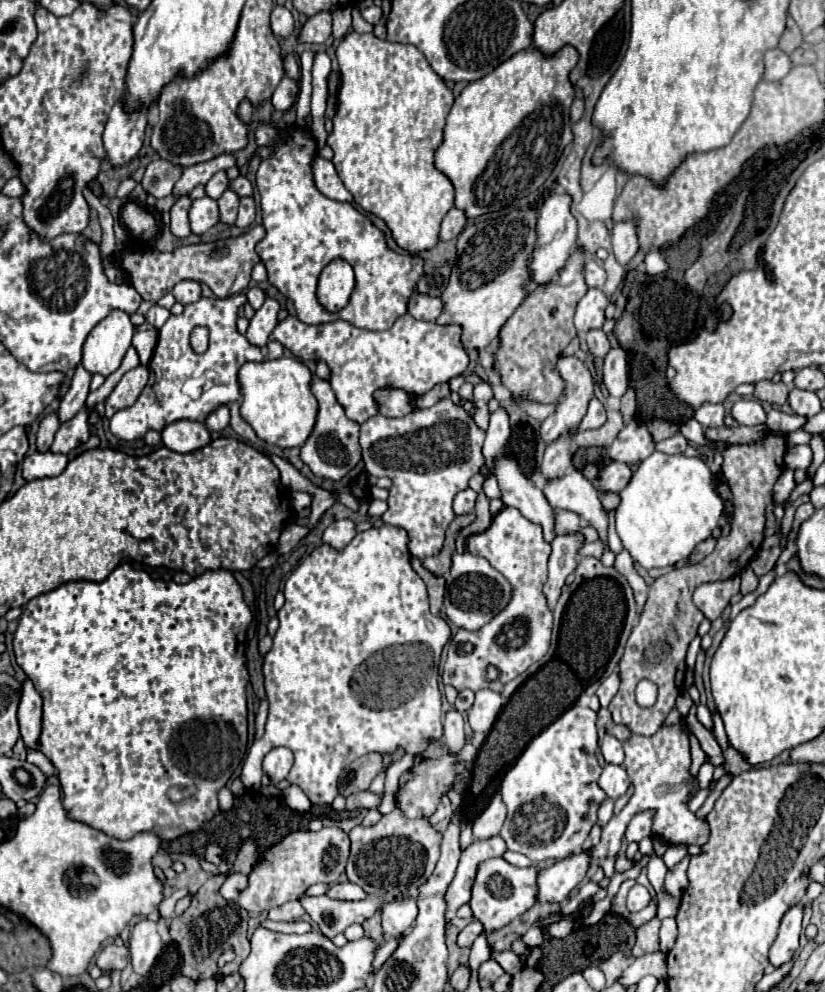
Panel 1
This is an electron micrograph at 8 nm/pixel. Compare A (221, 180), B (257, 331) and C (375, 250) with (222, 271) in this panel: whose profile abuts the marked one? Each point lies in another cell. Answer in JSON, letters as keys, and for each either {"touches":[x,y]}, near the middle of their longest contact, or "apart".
{"A":"apart","B":"apart","C":{"touches":[259,241]}}

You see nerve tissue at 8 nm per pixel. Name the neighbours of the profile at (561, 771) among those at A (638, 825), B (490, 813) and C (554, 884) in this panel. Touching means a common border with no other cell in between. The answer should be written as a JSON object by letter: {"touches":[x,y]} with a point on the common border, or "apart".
{"A":"apart","B":{"touches":[505,811]},"C":{"touches":[565,857]}}

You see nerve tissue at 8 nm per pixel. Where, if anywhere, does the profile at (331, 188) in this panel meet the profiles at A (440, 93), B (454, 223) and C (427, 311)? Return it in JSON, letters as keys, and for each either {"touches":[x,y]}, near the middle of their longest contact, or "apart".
{"A":{"touches":[341,179]},"B":"apart","C":"apart"}

